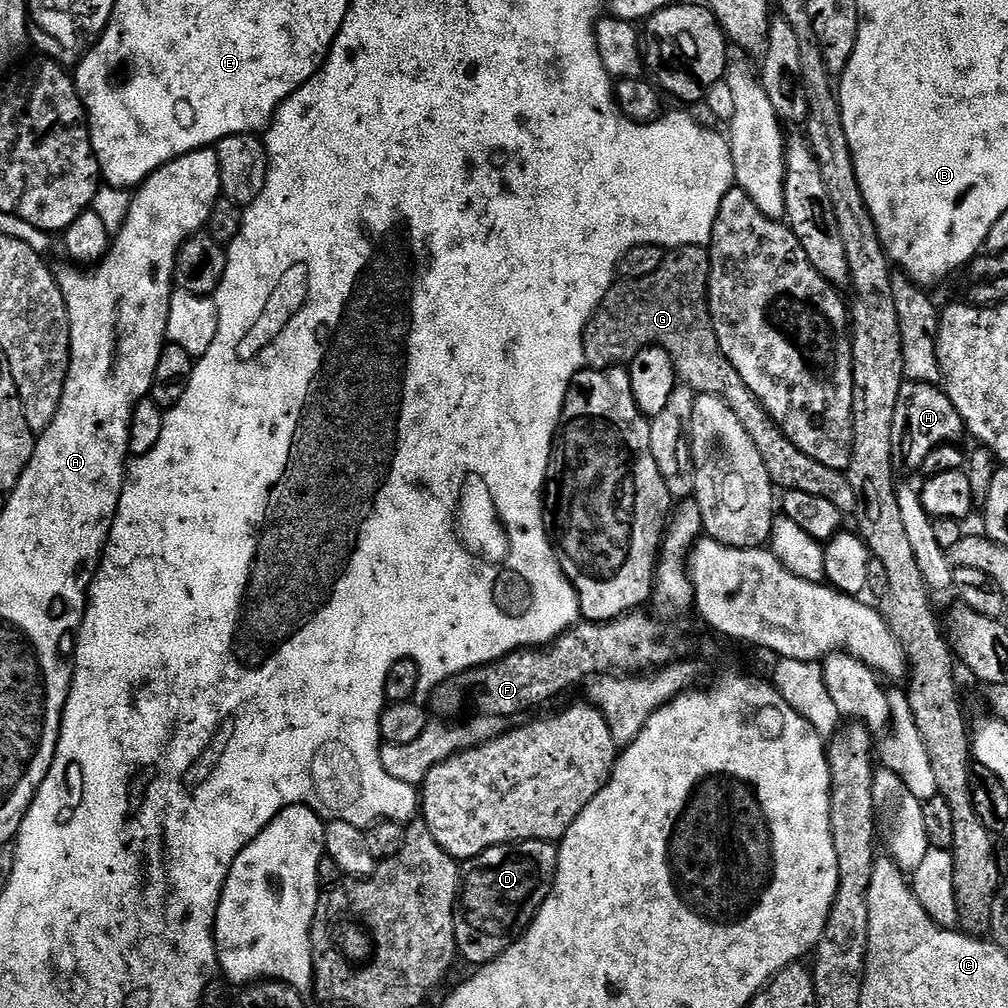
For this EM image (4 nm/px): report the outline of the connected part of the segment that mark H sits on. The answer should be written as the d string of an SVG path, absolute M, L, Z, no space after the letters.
M906 382L898 394L892 423L892 467L897 473L916 472L931 451L940 445L951 445L965 435L964 419L950 402L943 387L934 384Z

